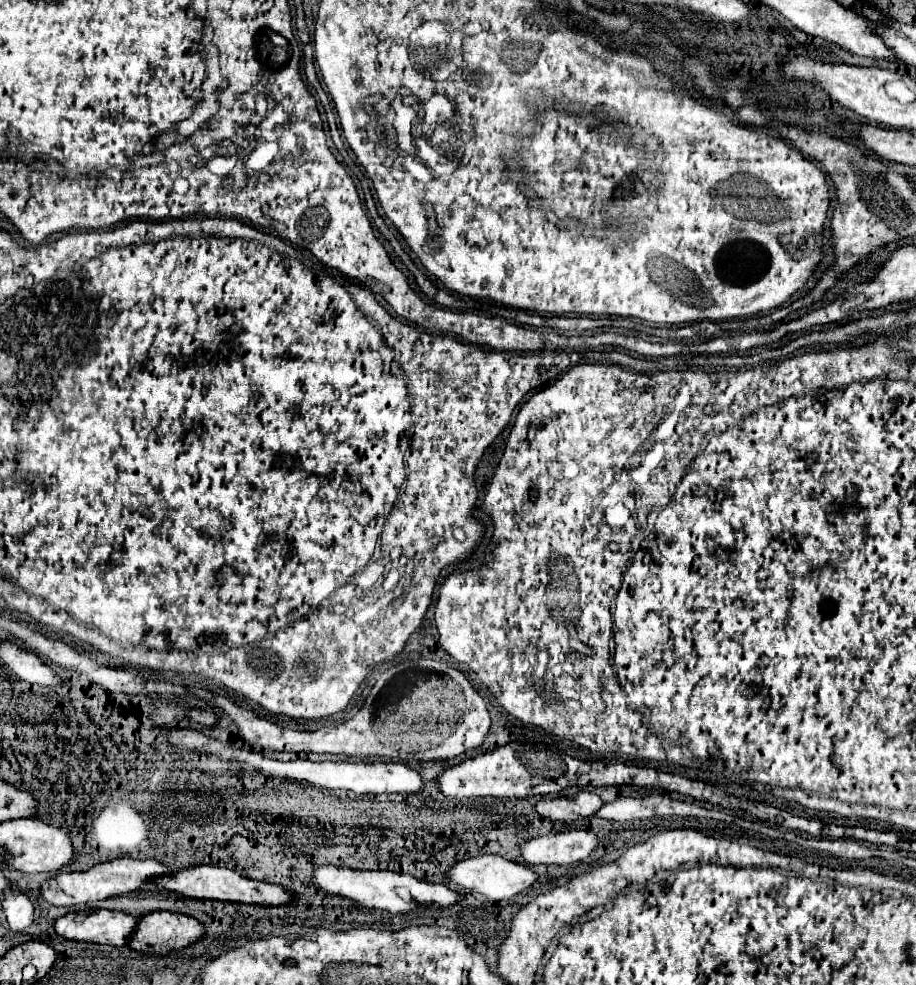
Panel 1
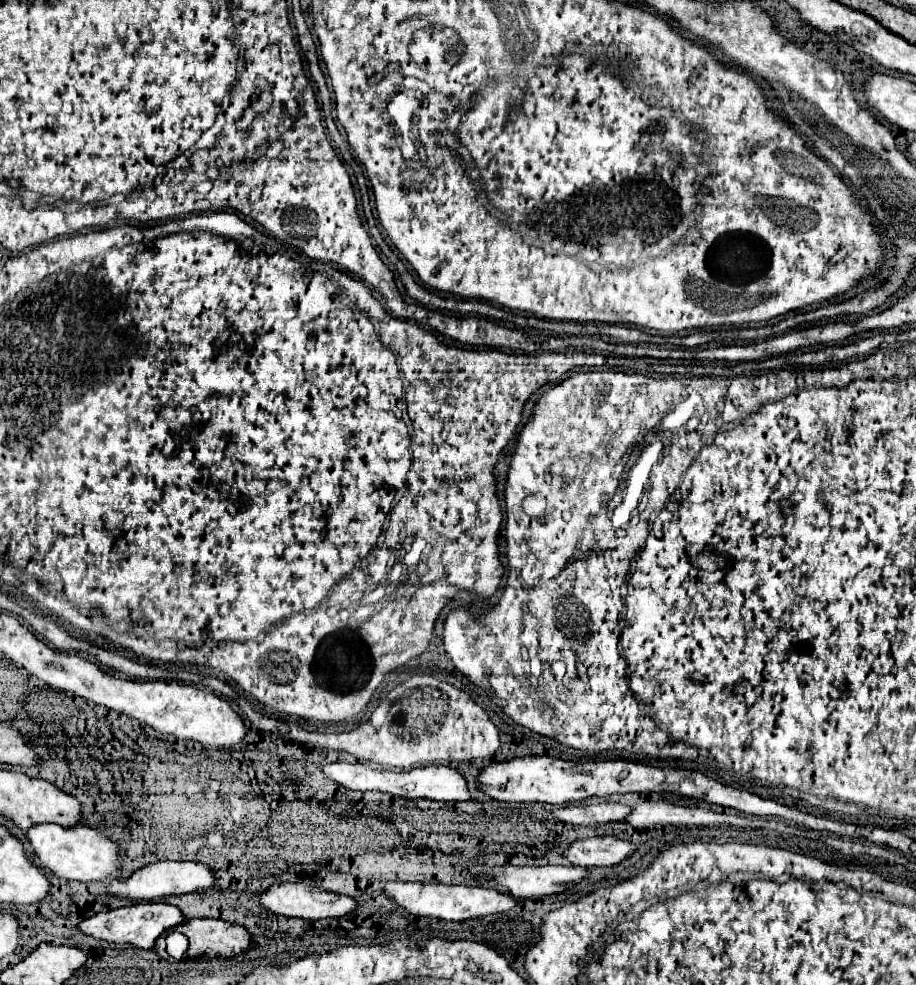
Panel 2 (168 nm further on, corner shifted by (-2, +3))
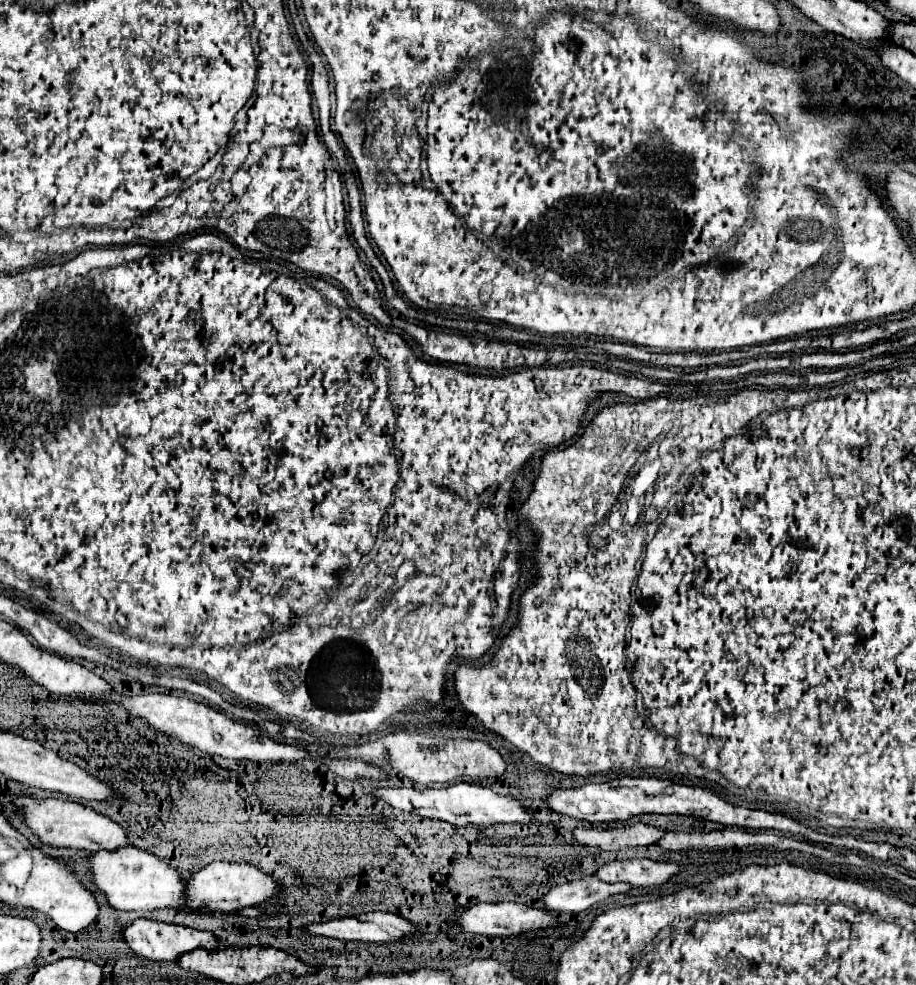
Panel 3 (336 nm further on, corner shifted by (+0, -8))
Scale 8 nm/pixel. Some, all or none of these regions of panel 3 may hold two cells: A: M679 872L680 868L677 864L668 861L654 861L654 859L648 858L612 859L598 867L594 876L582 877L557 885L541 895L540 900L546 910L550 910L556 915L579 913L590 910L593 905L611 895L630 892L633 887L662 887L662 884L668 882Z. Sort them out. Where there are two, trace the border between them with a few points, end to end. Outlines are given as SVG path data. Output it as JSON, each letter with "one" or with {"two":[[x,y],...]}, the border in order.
{"A":{"two":[[594,876],[608,882],[622,881],[630,888]]}}

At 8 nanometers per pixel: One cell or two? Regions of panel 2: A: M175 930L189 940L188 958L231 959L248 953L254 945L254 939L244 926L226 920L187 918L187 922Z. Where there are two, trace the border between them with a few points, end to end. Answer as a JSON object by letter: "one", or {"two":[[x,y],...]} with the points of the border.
{"A":"one"}

